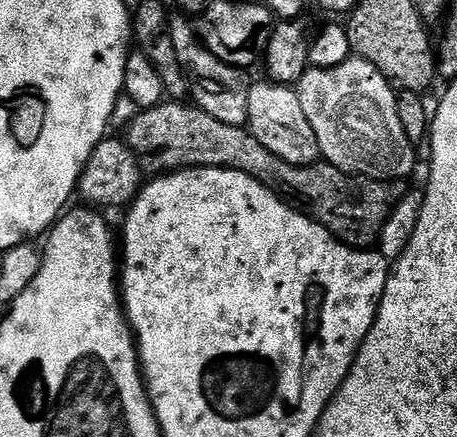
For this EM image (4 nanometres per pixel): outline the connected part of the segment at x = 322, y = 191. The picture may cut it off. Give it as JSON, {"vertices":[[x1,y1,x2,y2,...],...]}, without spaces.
{"vertices":[[165,101,158,107,149,107,141,110,140,115,136,115,132,119,132,124,128,127,128,135,126,134,126,142,129,149,136,154,136,158,140,160,140,166,145,172,156,171,152,173,171,173,181,169,203,169,209,167,210,169,222,169,223,171,237,171,238,173,246,173,246,177,254,177,254,181,258,181,266,189,273,191,276,196,292,207,296,211,301,211,303,215,308,215,316,223,320,223,324,228,330,232,335,239,340,240,348,247,354,247,357,249,372,249,380,242,380,234,382,229,386,225,386,221,390,217,390,213,398,205,398,201,406,194,406,187,403,182,400,181,385,181,382,179,366,179,363,175,348,175,344,171,338,170,327,161,317,161,312,166,295,167,292,164,287,164,280,157,276,157,274,153,270,153,270,150,263,147,262,142,258,141,257,137,251,134,247,126,235,127,234,125,225,125,223,121,218,121,218,117,210,117,210,113,206,113,202,108,195,105,189,105,184,101]]}

